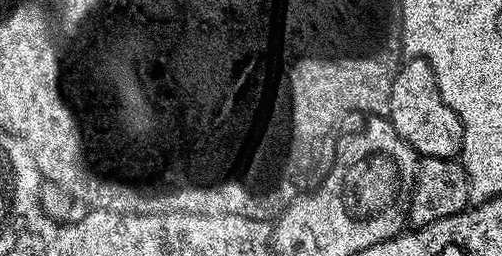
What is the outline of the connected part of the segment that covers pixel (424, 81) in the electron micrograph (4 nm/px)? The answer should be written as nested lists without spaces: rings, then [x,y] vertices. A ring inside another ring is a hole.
[[[409,57],[397,69],[390,92],[390,112],[386,117],[398,136],[415,148],[417,155],[451,159],[459,155],[464,135],[462,120],[448,107],[446,100],[442,100],[434,72],[424,58]]]

